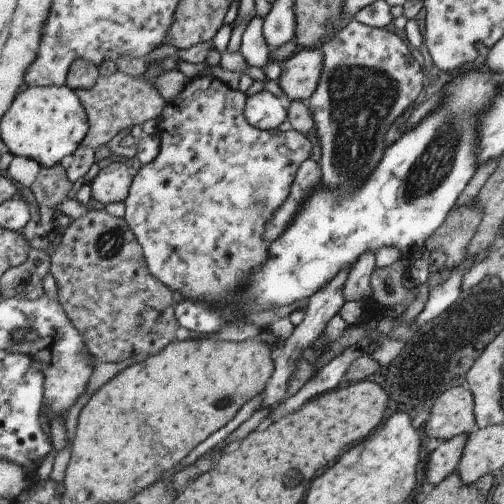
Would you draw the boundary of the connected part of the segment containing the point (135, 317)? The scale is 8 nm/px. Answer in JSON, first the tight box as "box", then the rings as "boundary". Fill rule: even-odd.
{"box":[48,210,178,362],"boundary":[[[90,210],[84,216],[71,220],[67,229],[58,239],[57,245],[50,254],[50,269],[48,272],[51,273],[51,276],[55,280],[58,302],[63,307],[64,313],[70,320],[70,323],[78,330],[84,346],[88,349],[88,352],[92,355],[95,362],[123,362],[123,360],[127,360],[127,358],[131,358],[135,354],[143,354],[143,356],[150,357],[161,352],[165,346],[175,340],[175,330],[177,330],[178,322],[174,315],[175,304],[171,299],[173,298],[171,295],[172,292],[148,271],[141,247],[135,240],[123,217],[111,216],[105,210]]]}

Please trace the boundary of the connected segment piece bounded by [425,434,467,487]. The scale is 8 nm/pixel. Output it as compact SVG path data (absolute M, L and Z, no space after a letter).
M467 434L451 437L432 450L425 464L425 478L434 487L457 466Z

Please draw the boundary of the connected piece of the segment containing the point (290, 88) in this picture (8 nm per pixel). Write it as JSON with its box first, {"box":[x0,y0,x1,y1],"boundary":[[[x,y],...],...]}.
{"box":[276,46,322,102],"boundary":[[[318,46],[298,48],[281,62],[276,84],[290,101],[305,102],[318,83],[322,56]]]}

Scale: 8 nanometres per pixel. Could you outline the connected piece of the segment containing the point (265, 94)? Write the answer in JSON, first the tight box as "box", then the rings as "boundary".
{"box":[244,89,286,130],"boundary":[[[263,89],[246,97],[244,119],[255,128],[275,130],[286,118],[286,107],[277,96]]]}

